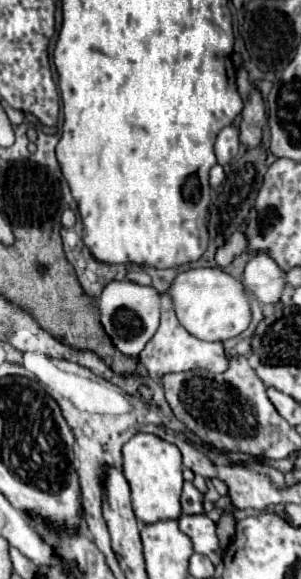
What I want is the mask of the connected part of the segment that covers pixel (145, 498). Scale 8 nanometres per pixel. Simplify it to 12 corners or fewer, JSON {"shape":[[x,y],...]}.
{"shape":[[152,433],[122,447],[142,523],[180,517],[182,453]]}

